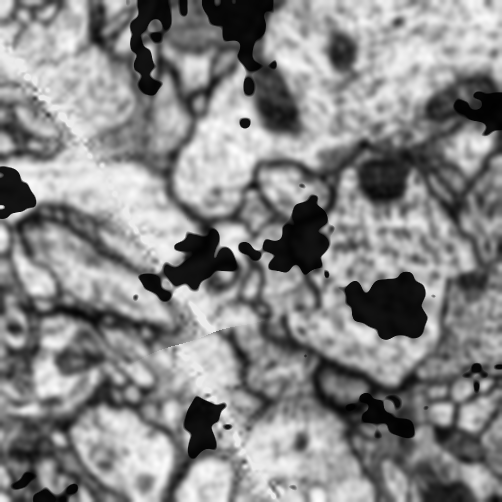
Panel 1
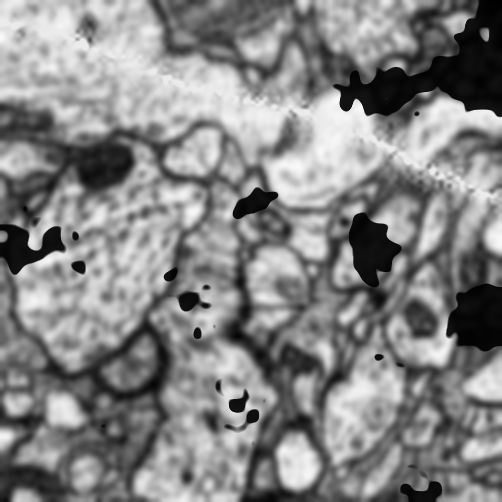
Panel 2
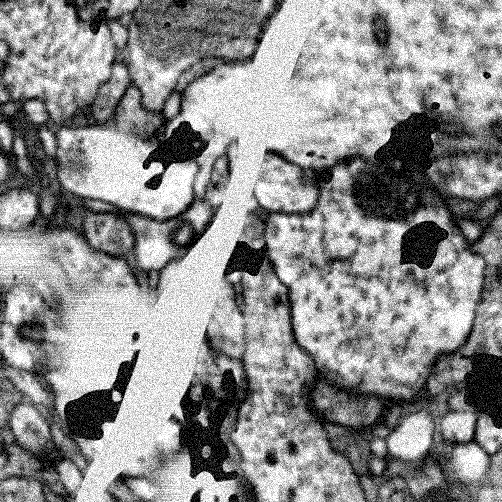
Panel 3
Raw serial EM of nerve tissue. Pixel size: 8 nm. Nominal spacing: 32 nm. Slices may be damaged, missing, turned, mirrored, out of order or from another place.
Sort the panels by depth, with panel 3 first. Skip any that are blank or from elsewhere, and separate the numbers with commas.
3, 2, 1

